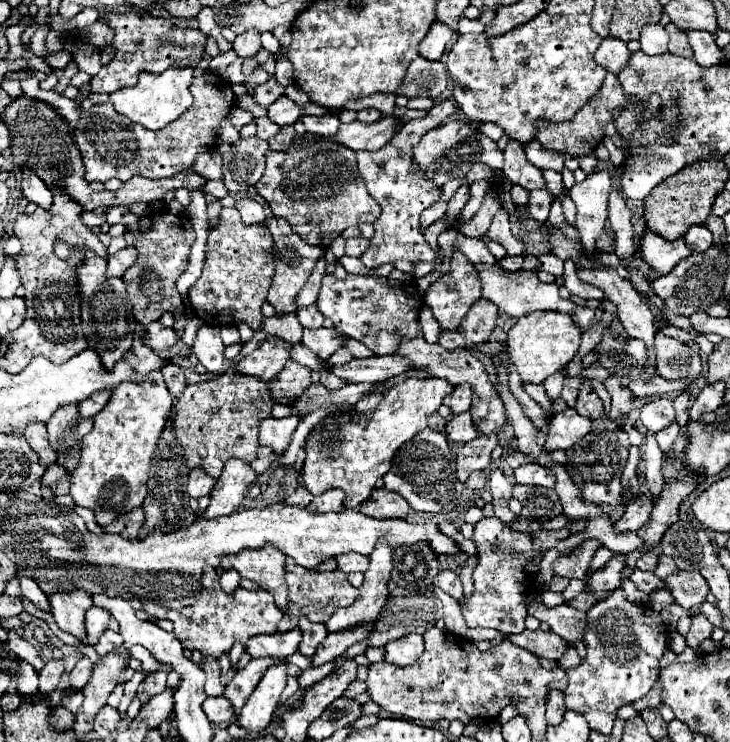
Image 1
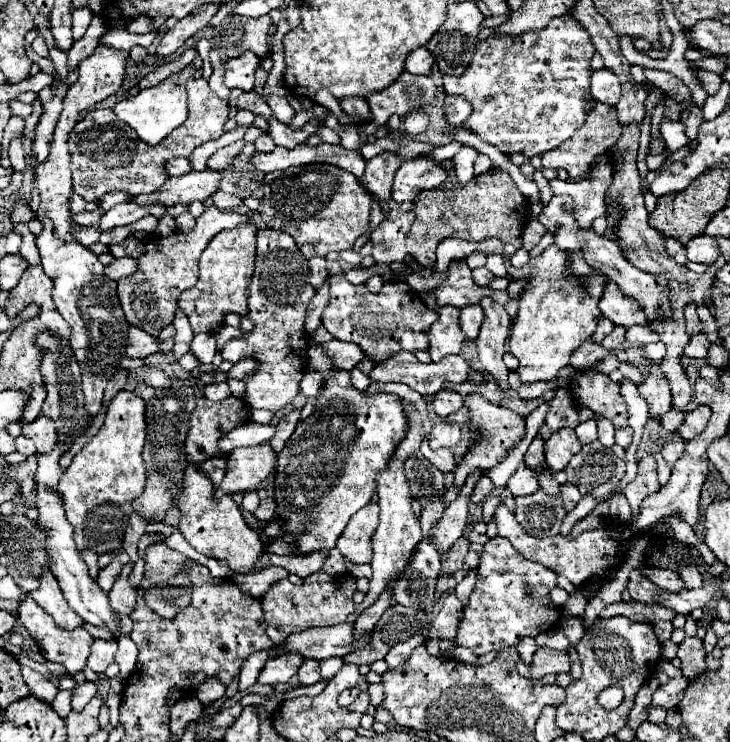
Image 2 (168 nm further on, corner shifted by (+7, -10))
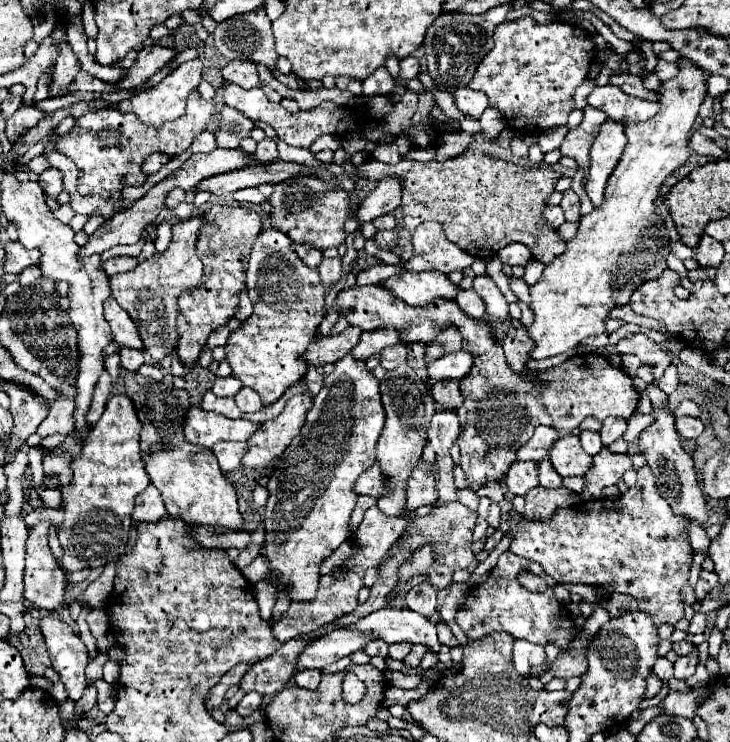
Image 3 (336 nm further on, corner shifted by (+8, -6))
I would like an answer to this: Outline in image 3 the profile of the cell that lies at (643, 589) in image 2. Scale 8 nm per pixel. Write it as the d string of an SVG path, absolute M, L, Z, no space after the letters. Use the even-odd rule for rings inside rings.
M648 465L637 471L636 484L620 497L602 497L560 509L548 525L526 523L512 509L508 523L512 533L510 551L540 563L556 583L614 585L618 593L636 597L640 611L650 613L654 625L674 625L684 617L680 587L688 583L694 561L686 531L688 519L670 511L666 499L654 487L654 473Z

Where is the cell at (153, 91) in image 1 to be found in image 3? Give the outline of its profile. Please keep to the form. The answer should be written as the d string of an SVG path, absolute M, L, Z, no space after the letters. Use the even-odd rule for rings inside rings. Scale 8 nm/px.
M200 59L188 61L188 63L180 65L176 71L172 71L170 75L166 75L156 87L152 87L148 91L142 91L142 93L138 93L134 97L128 97L128 99L120 101L118 103L118 109L122 113L134 113L144 125L158 129L166 121L174 121L174 119L180 119L184 115L188 93L198 87L200 79L202 79L202 61Z

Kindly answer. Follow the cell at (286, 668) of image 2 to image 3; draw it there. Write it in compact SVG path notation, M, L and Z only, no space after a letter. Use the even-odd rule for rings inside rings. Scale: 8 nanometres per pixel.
M336 629L330 635L324 635L324 637L312 641L310 645L306 645L302 655L298 655L296 671L322 669L324 665L330 665L330 663L338 661L340 657L360 651L372 639L374 639L374 635L364 635L360 631Z

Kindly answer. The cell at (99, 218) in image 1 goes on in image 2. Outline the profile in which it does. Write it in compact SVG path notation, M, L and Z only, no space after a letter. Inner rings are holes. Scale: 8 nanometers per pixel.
M121 203L115 205L113 209L109 209L103 217L101 217L101 231L109 231L113 227L119 225L129 225L139 221L145 215L153 215L157 219L161 219L163 215L167 215L167 205L163 203L151 203L151 205L139 205L139 203Z

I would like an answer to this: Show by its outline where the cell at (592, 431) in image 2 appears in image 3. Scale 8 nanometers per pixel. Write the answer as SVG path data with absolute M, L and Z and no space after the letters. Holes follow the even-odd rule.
M582 431L580 433L580 441L582 441L582 447L584 447L584 451L588 455L596 455L602 449L600 433L596 433L596 431Z

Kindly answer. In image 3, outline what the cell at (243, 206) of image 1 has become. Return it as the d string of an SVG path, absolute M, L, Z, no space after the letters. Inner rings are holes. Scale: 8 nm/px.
M202 215L176 223L172 227L172 241L166 251L156 253L154 257L138 263L138 267L130 273L110 277L112 297L136 323L140 339L144 341L144 349L152 355L154 361L164 359L176 347L178 333L174 327L178 317L178 295L186 289L196 287L202 279L202 261L196 255L196 239L202 223Z

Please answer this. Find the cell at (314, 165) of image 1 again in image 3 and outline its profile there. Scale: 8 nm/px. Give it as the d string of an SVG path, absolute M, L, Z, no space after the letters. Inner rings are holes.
M298 175L298 179L292 179L290 183L274 183L274 193L268 201L272 205L272 227L284 231L294 243L312 245L320 251L344 245L344 221L348 215L350 201L348 193L342 187L330 187L330 183L314 179L314 175Z

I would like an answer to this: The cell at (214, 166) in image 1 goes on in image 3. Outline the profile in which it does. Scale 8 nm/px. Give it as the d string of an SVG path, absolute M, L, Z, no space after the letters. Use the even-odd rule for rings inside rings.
M154 153L154 155L150 155L146 161L144 161L144 165L142 165L142 171L146 171L148 175L152 175L152 173L156 173L156 171L160 171L166 163L170 161L170 157L168 155L162 155L162 153Z

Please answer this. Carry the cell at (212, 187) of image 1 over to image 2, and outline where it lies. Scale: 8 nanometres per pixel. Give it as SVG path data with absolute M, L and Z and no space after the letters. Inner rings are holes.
M217 191L217 193L213 195L213 203L215 203L215 207L219 207L219 209L235 209L235 207L243 205L243 199L239 199L237 195L229 195L229 193Z

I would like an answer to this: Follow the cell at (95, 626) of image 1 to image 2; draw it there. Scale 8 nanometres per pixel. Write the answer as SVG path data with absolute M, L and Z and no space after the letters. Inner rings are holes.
M27 597L19 605L19 621L27 627L29 635L33 637L33 641L43 649L43 655L45 655L47 661L61 663L67 669L69 675L77 675L79 671L83 671L83 667L87 663L87 657L89 657L89 649L93 645L93 637L83 627L77 627L73 631L61 629L31 597Z

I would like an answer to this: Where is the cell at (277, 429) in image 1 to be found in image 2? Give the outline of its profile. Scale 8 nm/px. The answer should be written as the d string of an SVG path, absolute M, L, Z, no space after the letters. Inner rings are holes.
M245 421L243 425L235 427L227 435L223 435L223 439L219 439L219 451L221 453L231 453L237 447L259 445L263 441L269 441L273 437L273 433L275 433L273 425L261 425L261 423Z

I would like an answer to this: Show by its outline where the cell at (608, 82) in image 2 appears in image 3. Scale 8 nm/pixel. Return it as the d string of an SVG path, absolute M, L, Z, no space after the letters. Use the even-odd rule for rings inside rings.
M596 85L588 95L588 103L596 109L602 109L612 121L616 123L632 123L632 121L646 121L658 113L658 103L640 101L638 97L626 95L620 87Z

